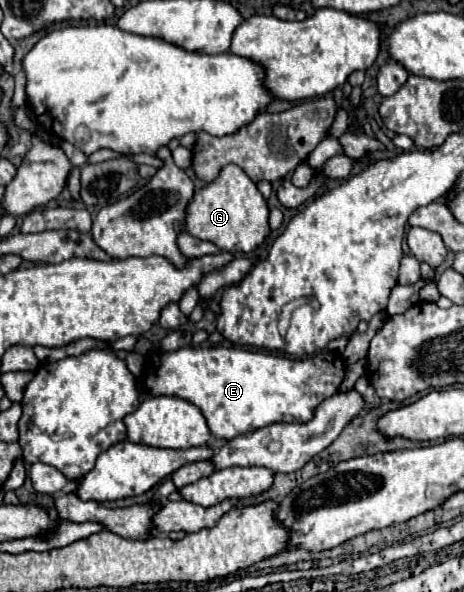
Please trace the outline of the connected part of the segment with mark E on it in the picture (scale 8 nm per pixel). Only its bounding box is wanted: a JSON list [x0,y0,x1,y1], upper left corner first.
[145,346,345,440]

